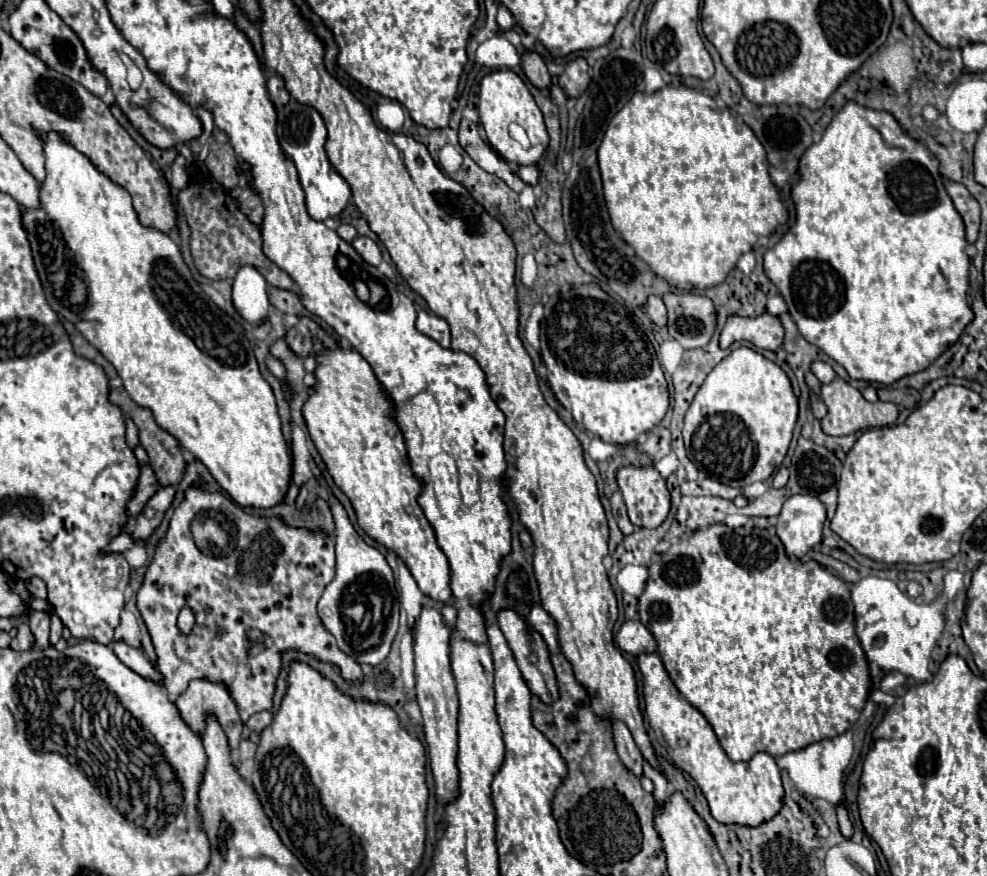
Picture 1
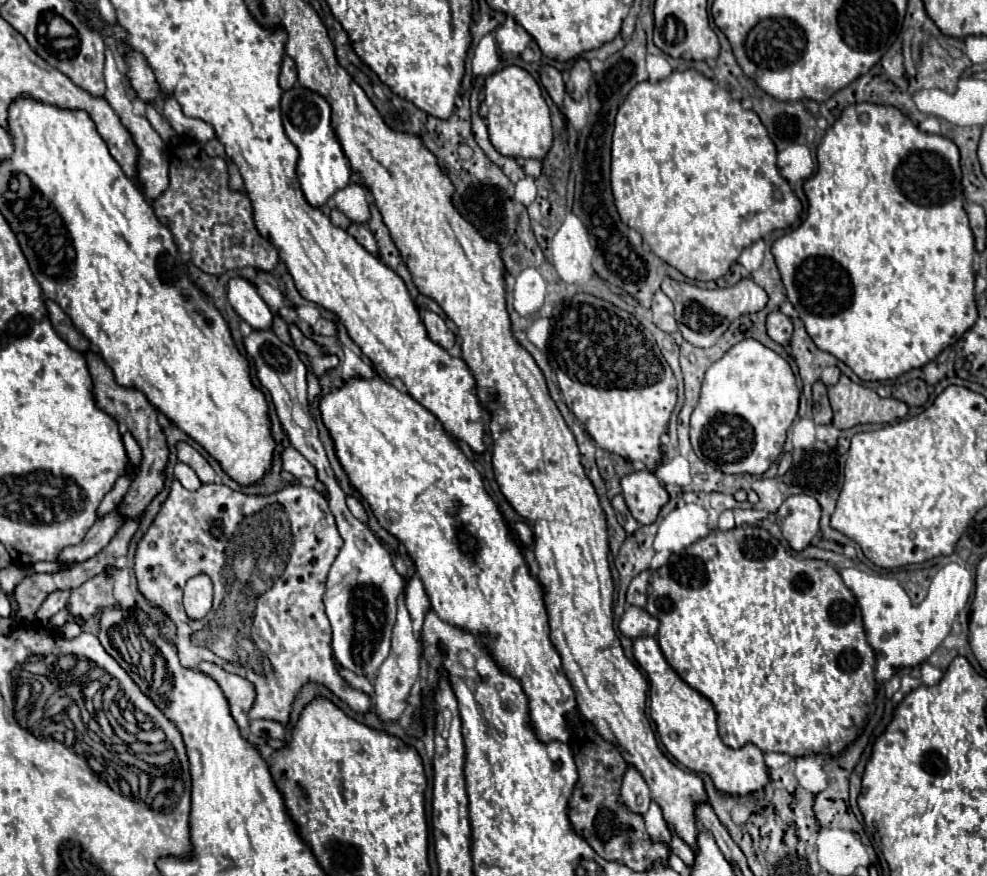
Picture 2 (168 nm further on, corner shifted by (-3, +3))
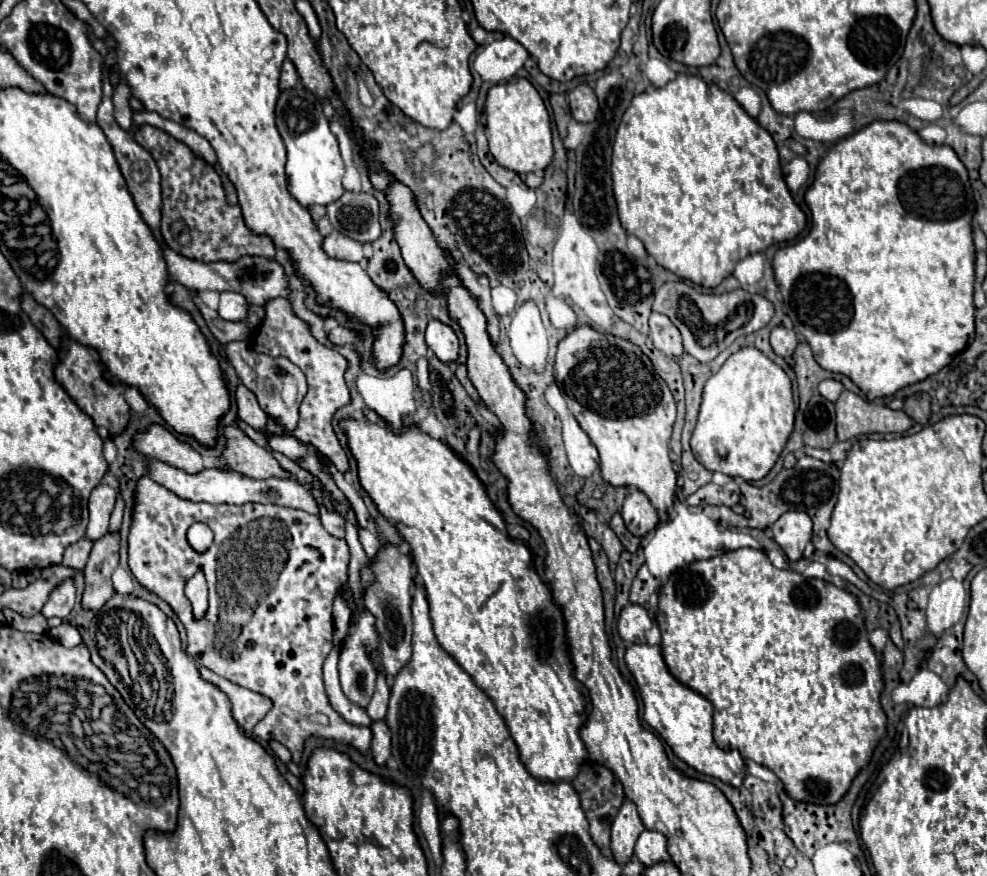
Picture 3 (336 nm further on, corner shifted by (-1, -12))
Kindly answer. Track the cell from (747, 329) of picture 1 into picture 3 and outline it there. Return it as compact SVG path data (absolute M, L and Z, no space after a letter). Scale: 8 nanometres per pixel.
M776 326L770 332L770 344L772 344L772 350L778 356L790 358L794 354L794 350L796 350L798 338L796 338L796 332L794 330L788 330L784 326Z

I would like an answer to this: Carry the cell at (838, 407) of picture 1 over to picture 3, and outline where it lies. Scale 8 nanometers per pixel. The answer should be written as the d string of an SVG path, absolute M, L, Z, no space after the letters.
M844 390L836 400L836 432L838 440L850 440L860 434L902 434L912 420L902 410L872 404L862 396Z

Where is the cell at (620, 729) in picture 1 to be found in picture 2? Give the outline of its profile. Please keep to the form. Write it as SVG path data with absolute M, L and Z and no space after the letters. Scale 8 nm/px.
M628 765L624 773L624 783L622 783L622 795L620 801L630 807L630 811L636 813L646 813L650 805L650 789L644 781L644 777L634 769L634 765Z

